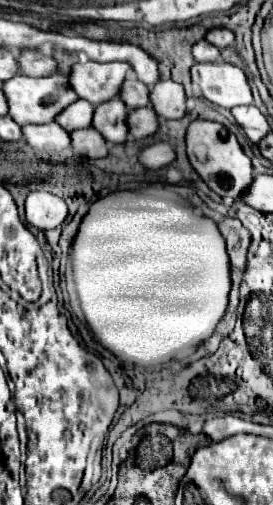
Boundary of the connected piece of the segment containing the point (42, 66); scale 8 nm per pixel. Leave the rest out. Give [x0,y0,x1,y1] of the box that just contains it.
[17,50,57,76]

